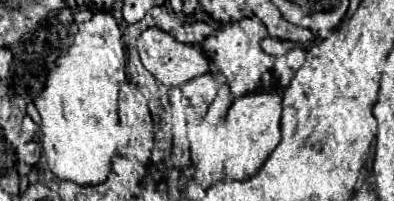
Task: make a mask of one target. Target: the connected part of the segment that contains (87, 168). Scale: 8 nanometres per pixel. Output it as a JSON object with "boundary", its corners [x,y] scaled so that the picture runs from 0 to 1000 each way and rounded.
{"boundary":[[[234,85],[208,114],[188,214],[132,343],[112,463],[86,502],[102,572],[107,652],[107,751],[122,841],[152,891],[193,920],[244,920],[259,910],[279,851],[284,771],[305,721],[299,662],[299,473],[310,423],[320,423],[320,234],[310,204],[310,154],[289,85]]]}

